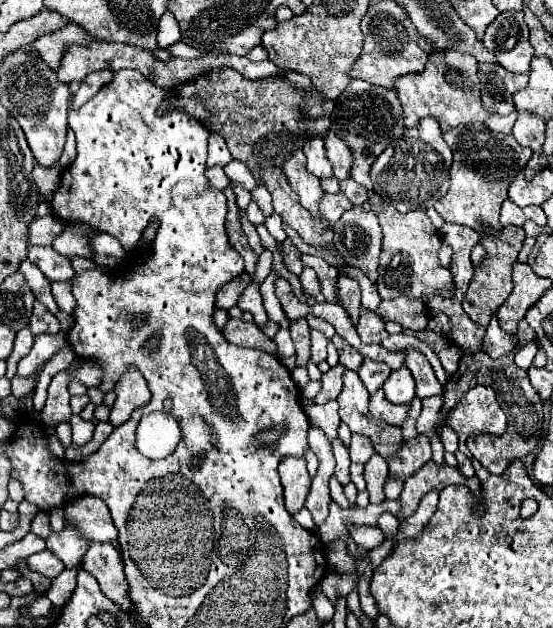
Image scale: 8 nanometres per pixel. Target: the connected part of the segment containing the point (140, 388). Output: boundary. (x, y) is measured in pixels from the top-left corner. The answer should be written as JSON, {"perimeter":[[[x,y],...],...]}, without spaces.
{"perimeter":[[[128,367],[126,375],[116,383],[116,403],[110,413],[110,423],[118,427],[124,423],[136,407],[142,407],[142,403],[148,403],[150,391],[146,387],[148,383],[142,379],[142,373],[136,367]]]}

